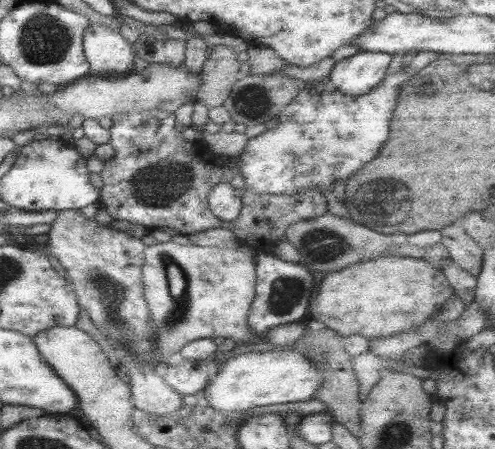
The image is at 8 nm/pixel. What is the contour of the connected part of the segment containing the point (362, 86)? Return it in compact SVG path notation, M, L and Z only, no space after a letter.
M359 52L335 63L329 72L329 83L346 96L364 96L381 84L390 62L391 54Z

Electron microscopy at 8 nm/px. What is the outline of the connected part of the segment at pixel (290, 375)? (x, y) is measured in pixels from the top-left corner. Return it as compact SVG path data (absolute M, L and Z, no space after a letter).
M293 350L248 352L230 356L218 366L217 372L213 372L211 381L202 391L209 407L218 412L249 411L264 405L312 399L322 386L321 376L323 373L306 355Z

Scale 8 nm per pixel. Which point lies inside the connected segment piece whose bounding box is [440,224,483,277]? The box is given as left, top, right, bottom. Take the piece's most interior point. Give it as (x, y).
(461, 249)

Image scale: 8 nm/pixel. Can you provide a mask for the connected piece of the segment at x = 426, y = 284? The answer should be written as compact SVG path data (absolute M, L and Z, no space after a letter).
M402 256L376 257L362 260L346 268L327 273L322 279L316 298L309 304L312 323L328 327L340 336L359 334L369 339L396 336L428 321L453 296L445 274L425 260Z

